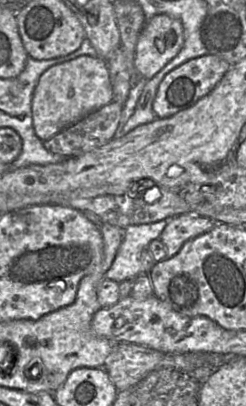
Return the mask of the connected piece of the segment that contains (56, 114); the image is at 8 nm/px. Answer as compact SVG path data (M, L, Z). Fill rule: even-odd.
M81 55L47 69L40 77L32 99L36 135L46 141L63 129L113 101L107 61L98 56Z

